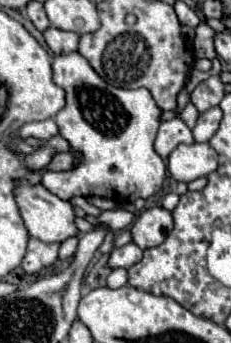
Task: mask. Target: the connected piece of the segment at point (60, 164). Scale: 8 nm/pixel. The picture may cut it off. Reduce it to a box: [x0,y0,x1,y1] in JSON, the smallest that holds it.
[47,151,73,171]

